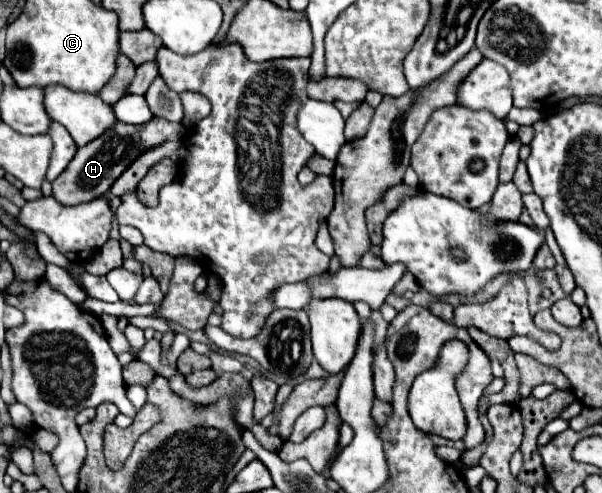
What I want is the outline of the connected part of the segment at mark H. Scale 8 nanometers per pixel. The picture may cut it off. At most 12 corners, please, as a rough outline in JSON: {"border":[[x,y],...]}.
{"border":[[116,122],[52,182],[62,206],[100,198],[182,124]]}

